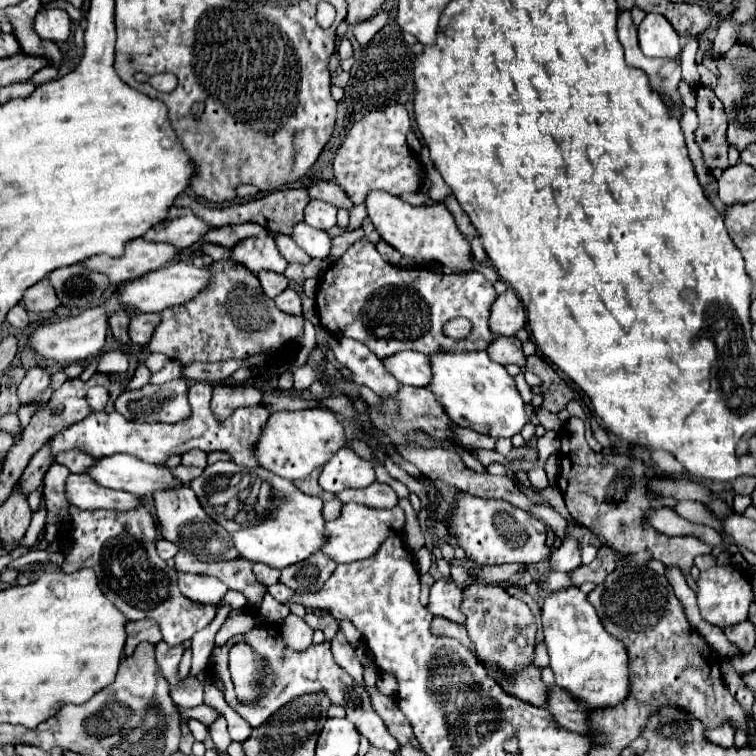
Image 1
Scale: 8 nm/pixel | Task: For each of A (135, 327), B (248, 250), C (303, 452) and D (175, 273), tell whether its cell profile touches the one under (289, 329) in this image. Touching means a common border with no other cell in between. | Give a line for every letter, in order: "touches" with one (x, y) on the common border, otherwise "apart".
A: touches (153, 330)
B: touches (243, 265)
C: apart
D: touches (194, 295)

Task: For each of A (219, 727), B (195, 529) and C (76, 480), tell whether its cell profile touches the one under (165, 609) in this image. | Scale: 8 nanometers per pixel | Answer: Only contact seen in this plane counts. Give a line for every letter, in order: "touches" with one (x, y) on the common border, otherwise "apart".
A: apart
B: touches (155, 520)
C: touches (105, 509)

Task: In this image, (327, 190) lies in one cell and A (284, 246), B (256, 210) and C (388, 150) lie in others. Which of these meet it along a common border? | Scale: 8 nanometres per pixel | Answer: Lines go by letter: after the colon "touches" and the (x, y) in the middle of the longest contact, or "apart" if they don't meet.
A: apart
B: touches (307, 193)
C: touches (343, 191)

